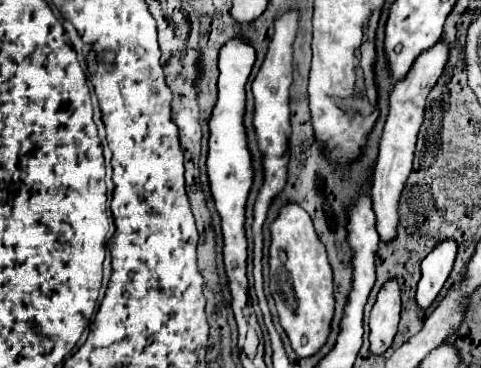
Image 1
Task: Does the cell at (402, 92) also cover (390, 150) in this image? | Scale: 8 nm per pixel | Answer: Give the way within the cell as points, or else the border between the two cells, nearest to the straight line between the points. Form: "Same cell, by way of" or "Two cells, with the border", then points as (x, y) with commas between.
Same cell, by way of (395, 121)

